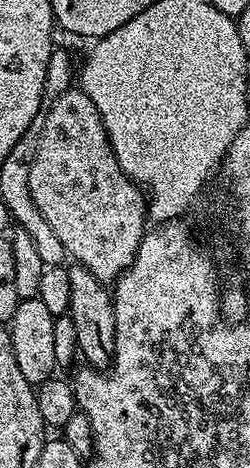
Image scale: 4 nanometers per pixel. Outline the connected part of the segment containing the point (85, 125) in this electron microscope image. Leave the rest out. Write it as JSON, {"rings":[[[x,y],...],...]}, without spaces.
{"rings":[[[68,89],[59,98],[53,99],[49,106],[44,114],[44,128],[40,132],[36,160],[32,160],[28,172],[32,200],[36,208],[40,208],[44,220],[48,220],[52,232],[56,232],[56,240],[64,244],[67,255],[74,258],[77,265],[88,268],[96,280],[113,283],[134,263],[142,237],[148,229],[148,199],[143,187],[137,186],[120,168],[100,120],[100,112],[83,90]]]}

